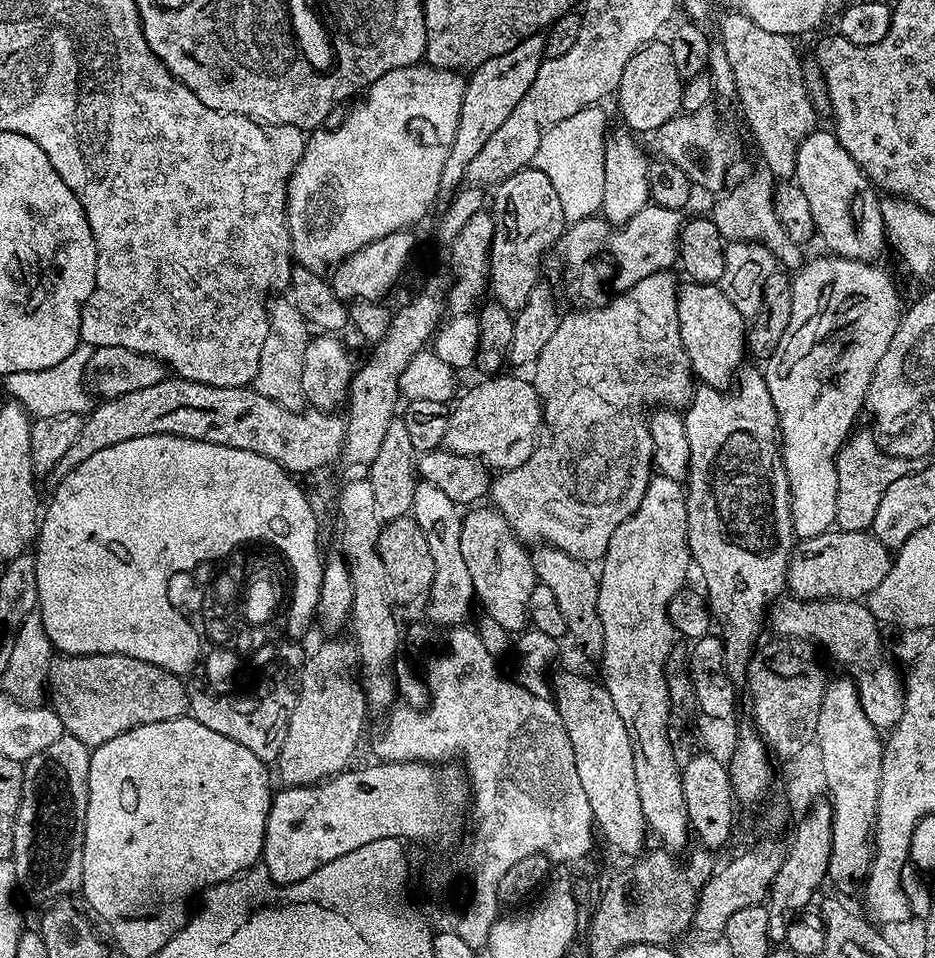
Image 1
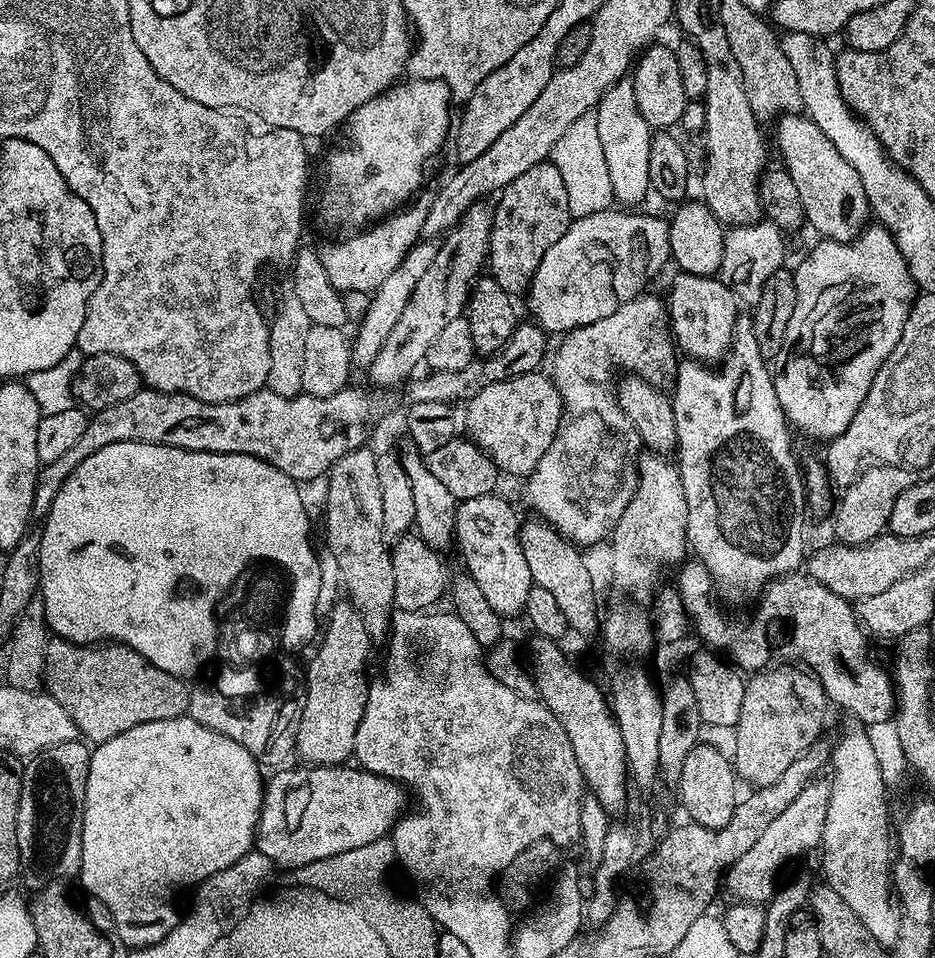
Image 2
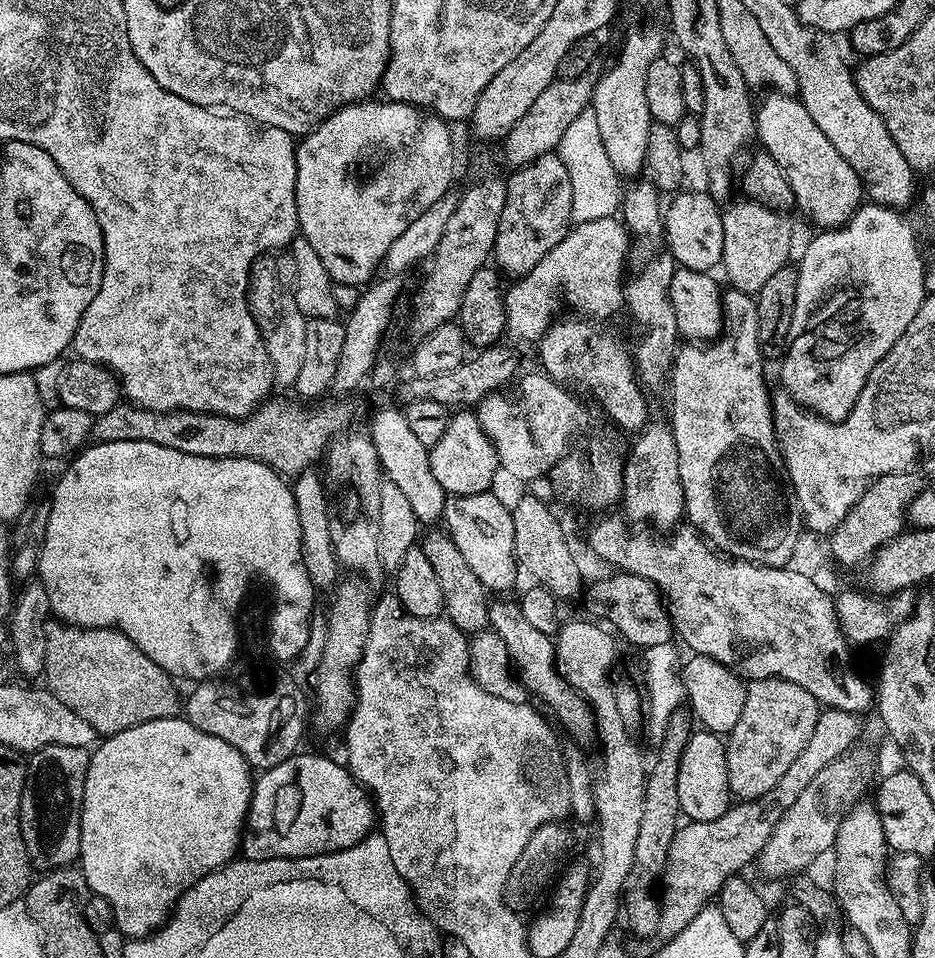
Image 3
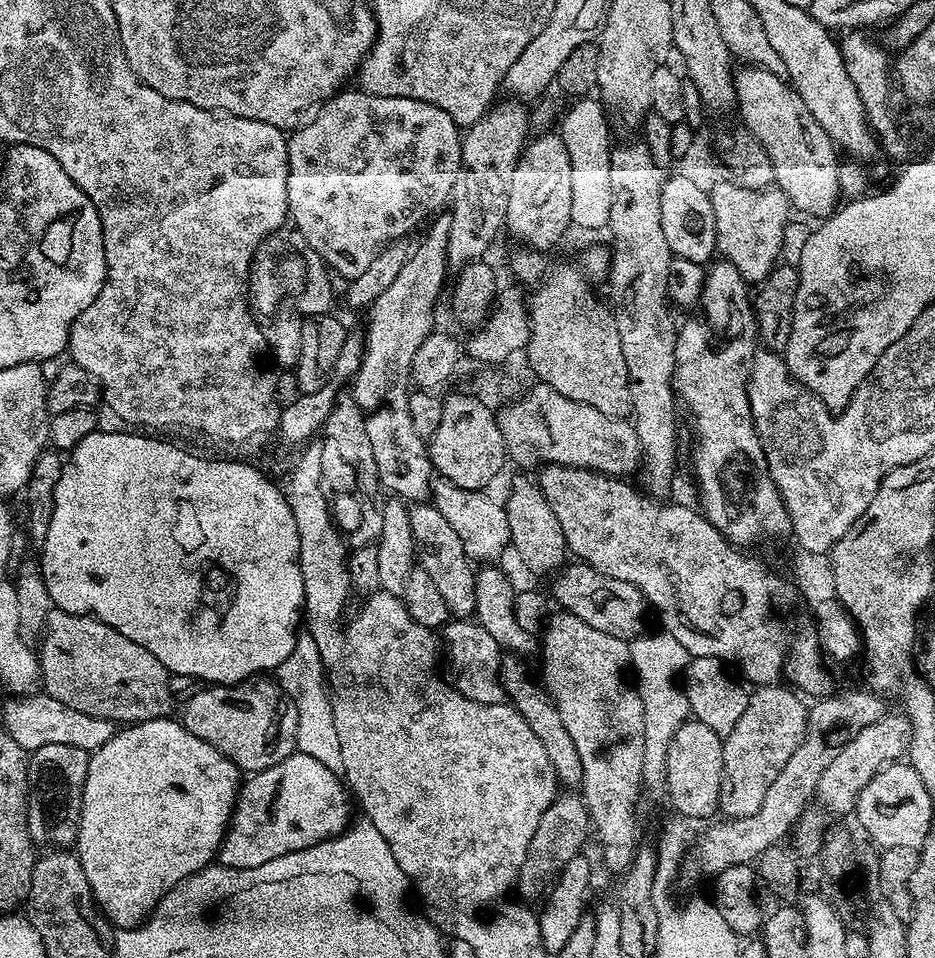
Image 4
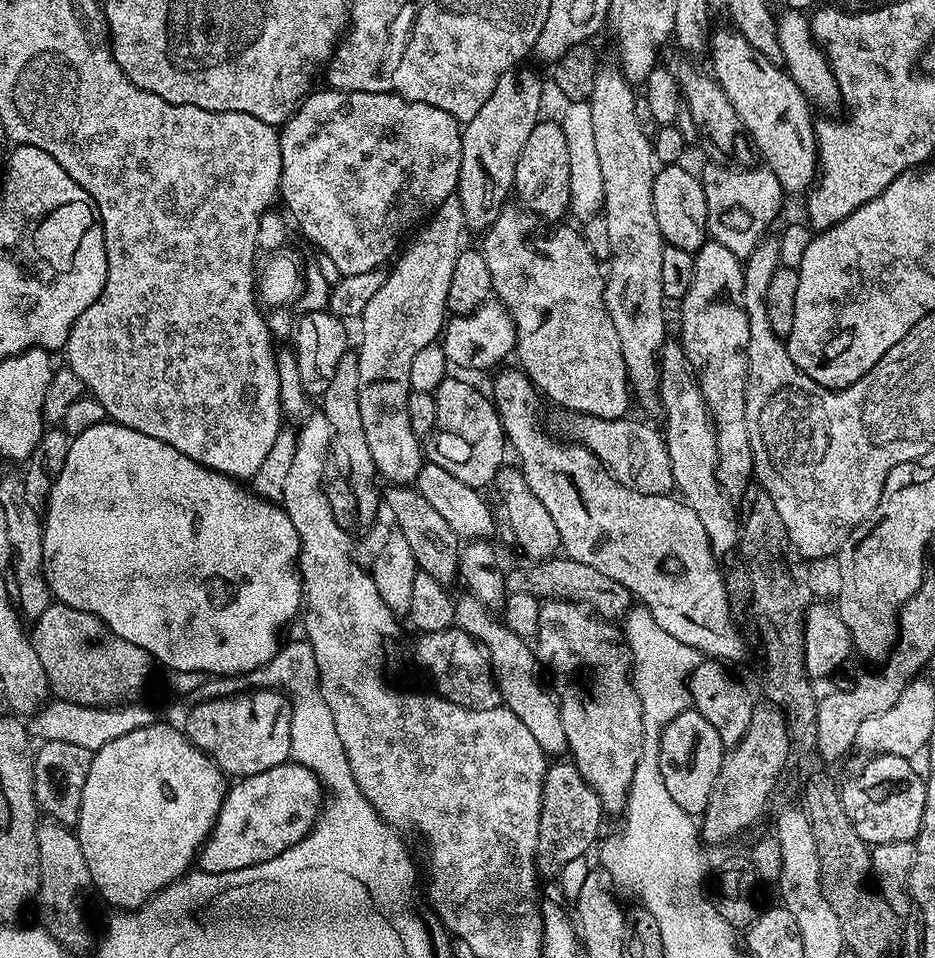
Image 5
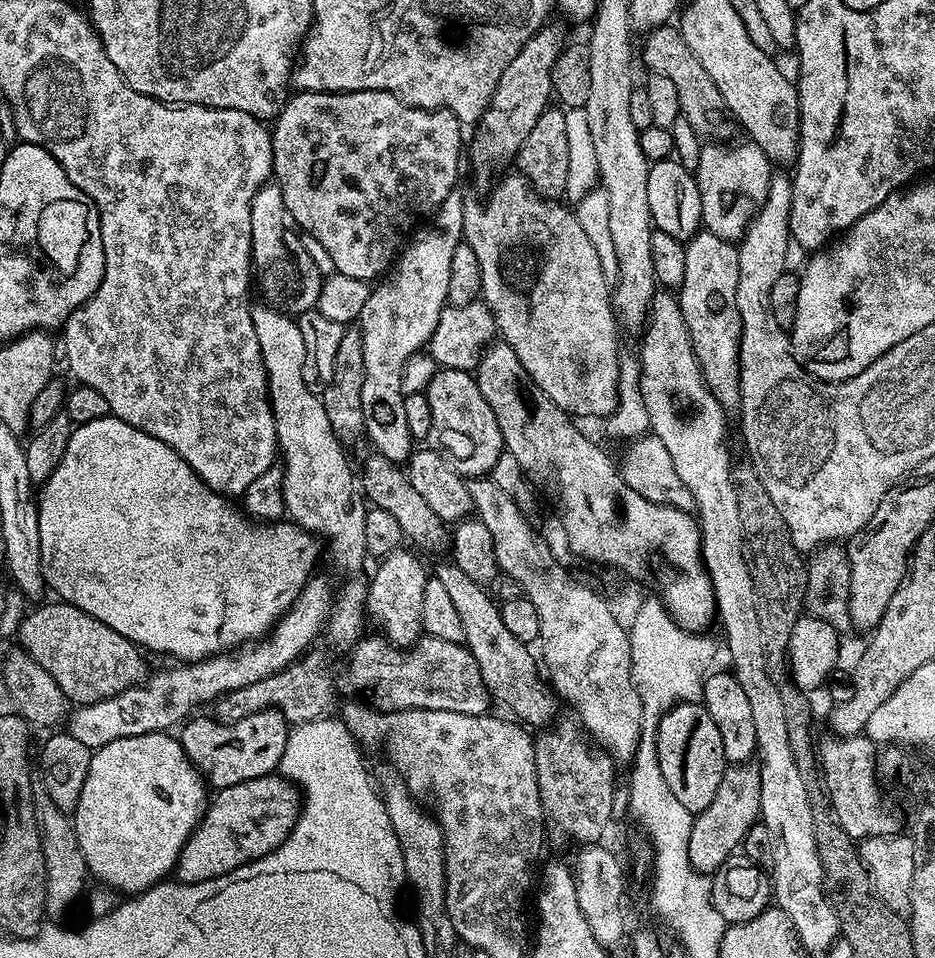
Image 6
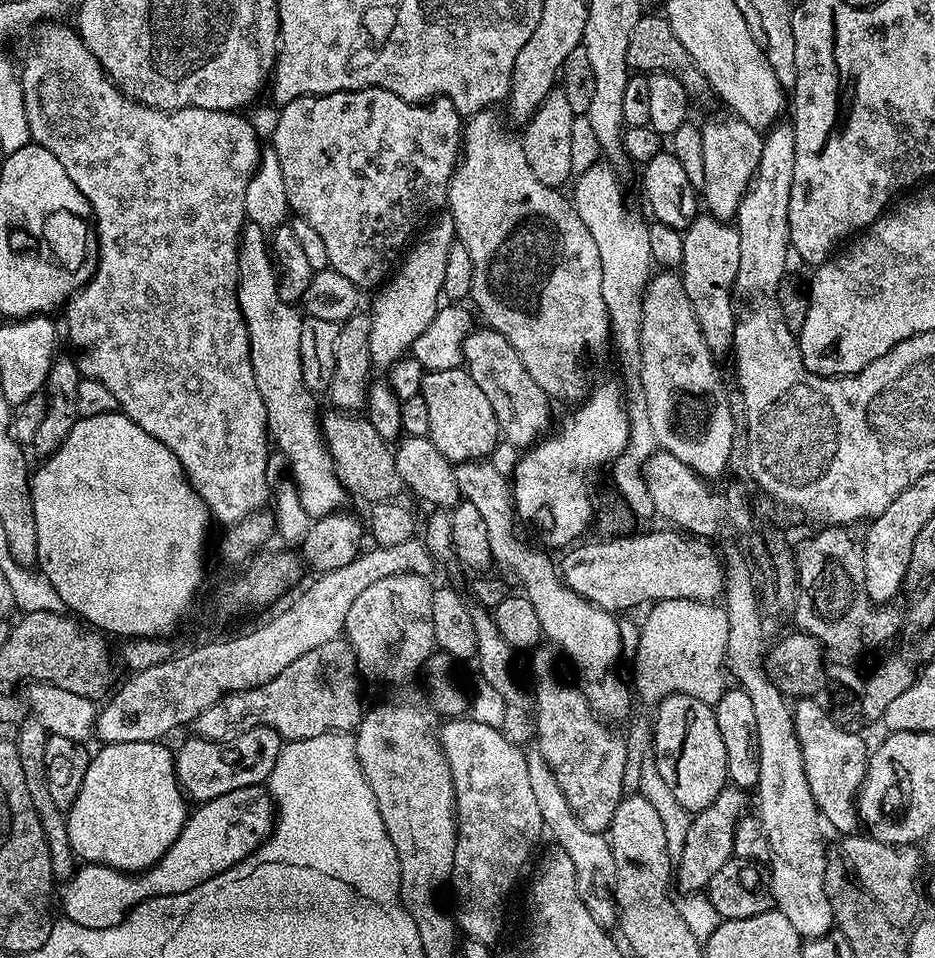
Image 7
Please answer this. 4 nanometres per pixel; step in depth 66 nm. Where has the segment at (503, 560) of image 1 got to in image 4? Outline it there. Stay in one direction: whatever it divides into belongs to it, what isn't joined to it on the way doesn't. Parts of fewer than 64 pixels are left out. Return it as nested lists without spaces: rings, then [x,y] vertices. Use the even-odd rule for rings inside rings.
[[[438,476],[433,479],[430,493],[431,503],[435,505],[446,522],[450,523],[458,538],[462,541],[463,549],[466,550],[468,558],[480,564],[488,564],[496,559],[509,547],[511,540],[510,524],[507,521],[504,505],[497,502],[485,491],[465,490],[444,477]]]

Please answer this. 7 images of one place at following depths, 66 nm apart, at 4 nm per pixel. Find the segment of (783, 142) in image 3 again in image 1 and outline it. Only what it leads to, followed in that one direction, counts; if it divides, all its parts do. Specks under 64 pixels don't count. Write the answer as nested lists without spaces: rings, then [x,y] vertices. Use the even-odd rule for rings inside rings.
[[[817,130],[810,133],[802,142],[802,146],[796,155],[796,174],[794,182],[806,194],[806,202],[810,202],[810,214],[814,214],[814,222],[819,239],[824,239],[824,244],[833,256],[842,256],[847,260],[875,261],[876,256],[884,252],[884,240],[886,244],[886,231],[884,218],[880,209],[881,197],[873,186],[866,173],[861,170],[854,158],[846,154],[846,150],[838,142],[835,131]]]

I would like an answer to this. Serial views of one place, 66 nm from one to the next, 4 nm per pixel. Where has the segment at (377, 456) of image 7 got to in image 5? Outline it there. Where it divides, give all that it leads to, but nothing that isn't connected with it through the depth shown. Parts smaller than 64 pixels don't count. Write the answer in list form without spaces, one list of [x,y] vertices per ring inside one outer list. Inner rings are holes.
[[[392,486],[389,489],[388,493],[386,491],[383,493],[383,503],[392,511],[392,516],[396,519],[395,527],[406,538],[406,542],[410,542],[410,550],[414,550],[417,569],[430,574],[430,578],[434,578],[440,584],[451,585],[451,580],[455,581],[460,574],[462,539],[438,511],[426,502],[426,498],[417,487]]]

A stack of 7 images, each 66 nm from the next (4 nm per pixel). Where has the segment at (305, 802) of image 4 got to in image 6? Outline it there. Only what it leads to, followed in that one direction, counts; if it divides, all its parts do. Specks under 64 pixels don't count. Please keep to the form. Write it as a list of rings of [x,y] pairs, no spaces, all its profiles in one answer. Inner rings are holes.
[[[279,774],[250,778],[250,782],[219,789],[215,795],[176,860],[174,876],[179,883],[197,884],[218,878],[270,854],[292,833],[302,807],[297,785]]]

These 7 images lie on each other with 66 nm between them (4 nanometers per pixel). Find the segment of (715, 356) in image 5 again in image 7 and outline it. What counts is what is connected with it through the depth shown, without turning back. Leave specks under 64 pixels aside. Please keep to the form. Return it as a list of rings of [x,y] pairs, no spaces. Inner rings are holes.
[[[707,214],[697,215],[690,227],[683,229],[684,241],[682,242],[682,262],[679,271],[684,278],[686,286],[686,298],[690,298],[690,306],[694,308],[694,314],[698,318],[698,326],[702,330],[702,338],[706,338],[706,346],[713,353],[729,351],[732,348],[734,338],[734,306],[732,305],[732,287],[734,278],[738,274],[738,258],[742,249],[738,247],[738,234],[731,223],[719,220]]]

